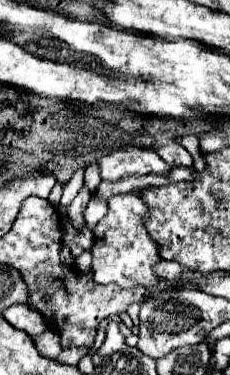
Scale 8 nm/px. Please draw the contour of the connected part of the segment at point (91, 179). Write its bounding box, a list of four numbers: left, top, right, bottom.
[84,163,100,193]

